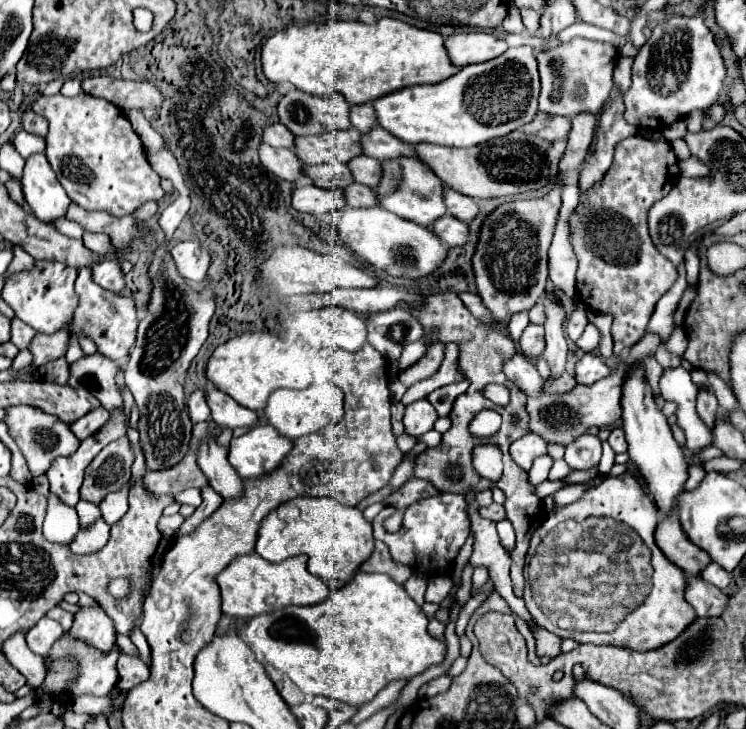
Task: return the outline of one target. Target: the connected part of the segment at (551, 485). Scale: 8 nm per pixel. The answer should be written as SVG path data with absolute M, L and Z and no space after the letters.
M542 482L542 484L538 484L534 490L532 490L532 494L534 496L538 496L538 498L546 498L546 496L550 496L550 494L554 494L554 492L558 492L560 488L564 488L564 484L562 482Z

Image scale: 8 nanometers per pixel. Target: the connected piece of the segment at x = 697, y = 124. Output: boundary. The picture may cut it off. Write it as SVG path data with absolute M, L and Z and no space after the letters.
M700 110L690 112L690 114L684 118L684 122L686 122L688 132L700 132L700 130L702 130L702 122L704 122L704 112L700 112Z

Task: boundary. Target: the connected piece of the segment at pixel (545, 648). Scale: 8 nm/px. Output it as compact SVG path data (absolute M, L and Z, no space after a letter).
M538 626L538 630L534 632L534 638L536 638L536 652L538 652L538 656L546 656L548 654L548 656L556 658L560 654L560 640L562 638L558 638L556 634L550 634L548 630Z

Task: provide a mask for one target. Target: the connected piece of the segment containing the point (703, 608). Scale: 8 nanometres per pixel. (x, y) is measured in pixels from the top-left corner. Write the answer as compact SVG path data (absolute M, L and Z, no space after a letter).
M690 578L686 588L686 600L692 604L698 616L720 616L728 604L728 594L700 578Z

